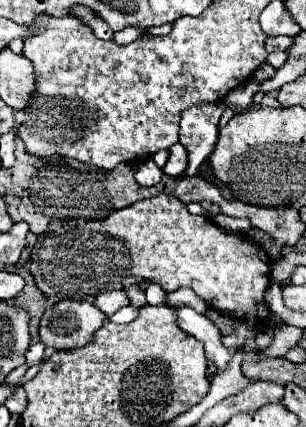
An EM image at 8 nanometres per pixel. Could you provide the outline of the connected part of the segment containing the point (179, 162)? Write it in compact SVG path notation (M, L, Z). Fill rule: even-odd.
M177 143L177 145L173 145L169 151L171 151L171 157L169 157L163 173L173 175L173 177L183 175L185 169L187 169L187 151L185 151L185 147Z

